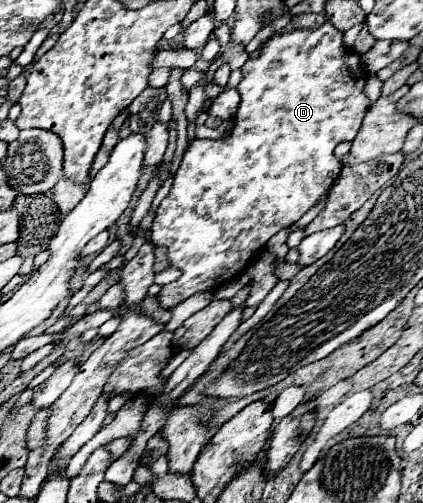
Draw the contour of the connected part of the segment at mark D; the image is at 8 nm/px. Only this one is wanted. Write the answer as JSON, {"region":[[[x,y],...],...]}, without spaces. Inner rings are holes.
{"region":[[[324,23],[318,29],[304,29],[304,31],[292,31],[292,33],[282,33],[282,35],[274,35],[270,41],[266,41],[266,45],[262,47],[262,53],[258,57],[250,57],[244,65],[242,65],[242,81],[238,85],[238,93],[240,93],[240,107],[238,113],[234,117],[234,127],[230,133],[230,139],[226,141],[210,141],[210,139],[194,139],[192,145],[186,149],[180,169],[176,171],[176,179],[172,185],[172,191],[168,193],[168,197],[160,203],[154,225],[152,225],[152,235],[150,239],[158,245],[164,245],[168,249],[168,259],[170,263],[182,271],[180,279],[174,283],[168,283],[162,287],[162,291],[158,293],[162,307],[174,307],[180,301],[184,301],[186,297],[198,293],[198,291],[206,291],[206,289],[214,289],[224,285],[228,279],[232,279],[234,275],[238,275],[246,263],[250,263],[260,249],[266,245],[266,241],[278,233],[282,227],[288,227],[292,223],[296,223],[336,181],[342,165],[334,155],[334,147],[342,141],[352,141],[362,125],[362,119],[370,107],[370,101],[364,95],[364,83],[368,79],[366,71],[360,67],[360,57],[356,53],[352,53],[352,49],[342,45],[342,35],[336,27],[332,27],[332,23]]]}

